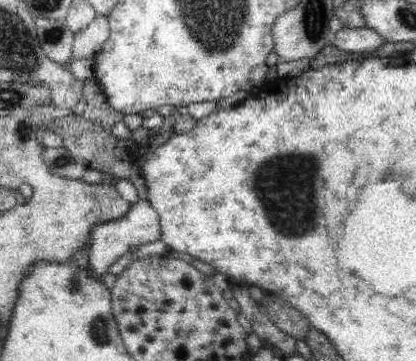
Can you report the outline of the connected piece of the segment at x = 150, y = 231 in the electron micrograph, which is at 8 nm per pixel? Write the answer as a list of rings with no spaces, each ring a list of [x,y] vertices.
[[[139,198],[136,203],[130,206],[127,214],[123,214],[121,218],[103,220],[103,222],[99,222],[99,224],[95,224],[95,227],[91,228],[89,240],[90,268],[96,274],[103,274],[127,250],[135,249],[139,245],[147,245],[149,242],[155,242],[155,240],[159,240],[160,238],[161,229],[157,211],[151,206],[148,199]]]

